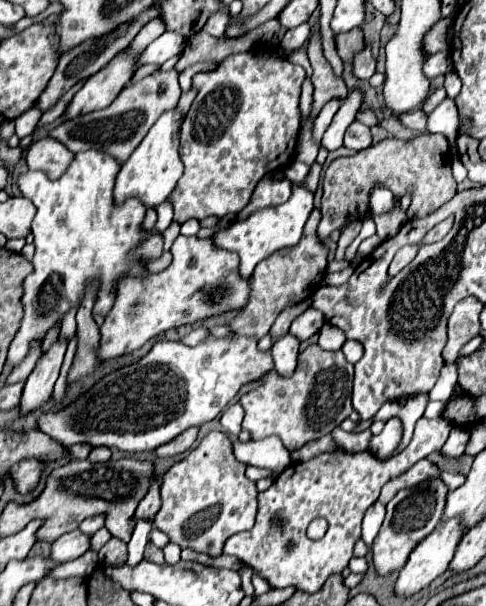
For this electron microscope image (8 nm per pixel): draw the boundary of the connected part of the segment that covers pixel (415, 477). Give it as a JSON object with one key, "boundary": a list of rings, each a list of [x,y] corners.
{"boundary":[[[421,459],[421,461],[417,461],[407,473],[403,473],[403,475],[399,475],[397,479],[389,481],[389,483],[381,489],[379,501],[381,501],[383,505],[387,505],[387,503],[391,501],[391,497],[393,497],[397,491],[401,491],[401,489],[405,489],[405,487],[411,489],[411,487],[421,485],[423,481],[439,479],[439,477],[441,477],[439,467],[437,467],[435,463],[431,463],[429,459]]]}

